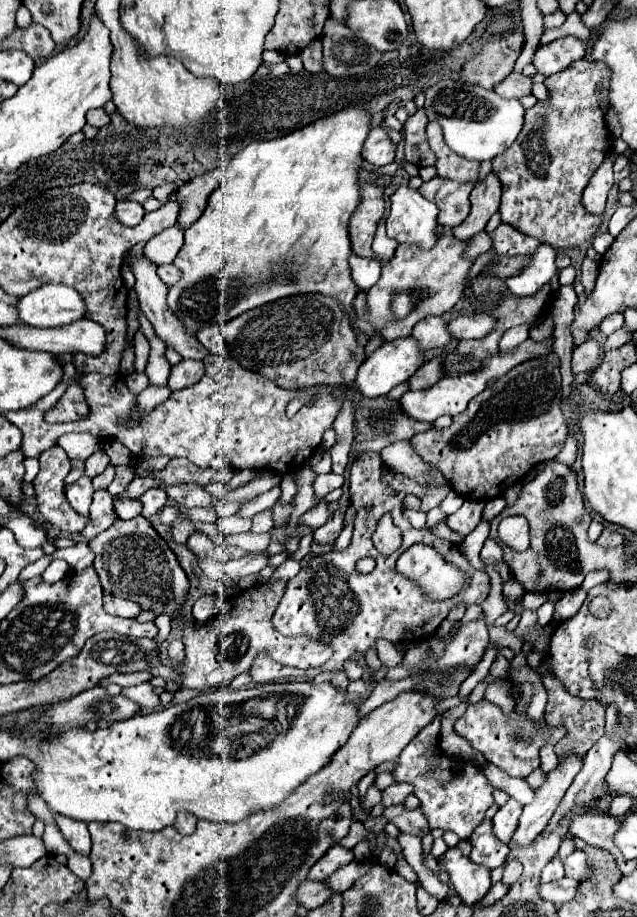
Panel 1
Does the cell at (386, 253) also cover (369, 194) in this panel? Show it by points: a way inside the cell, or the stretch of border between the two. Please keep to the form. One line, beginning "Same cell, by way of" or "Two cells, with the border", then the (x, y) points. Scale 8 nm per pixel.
Two cells, with the border (382, 263), (381, 258), (372, 250), (372, 244), (375, 238), (378, 222), (383, 217), (386, 216)

